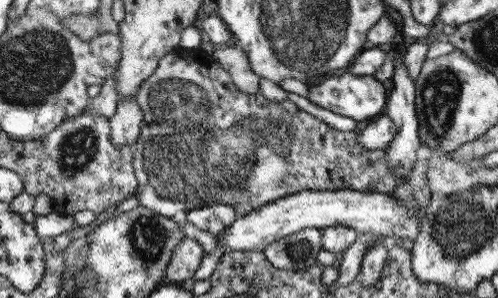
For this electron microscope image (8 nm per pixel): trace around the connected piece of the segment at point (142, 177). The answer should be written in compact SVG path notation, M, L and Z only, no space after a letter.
M178 47L176 50L165 54L158 63L156 70L149 76L138 88L137 101L138 107L143 112L143 126L141 135L137 139L133 148L133 172L137 179L137 192L135 196L138 198L140 205L152 212L162 214L162 216L173 217L177 213L186 214L188 211L210 206L213 204L232 205L238 216L248 214L254 209L284 198L286 195L303 191L304 189L314 189L316 191L337 191L340 189L352 189L363 193L382 194L391 193L397 186L399 181L388 171L383 160L385 160L385 150L367 150L357 142L357 132L342 132L342 130L334 130L324 124L321 120L307 114L305 111L298 109L292 101L281 101L273 103L268 101L262 92L256 95L246 95L244 92L232 82L230 74L221 68L219 63L208 55L205 51L198 49L184 49Z

